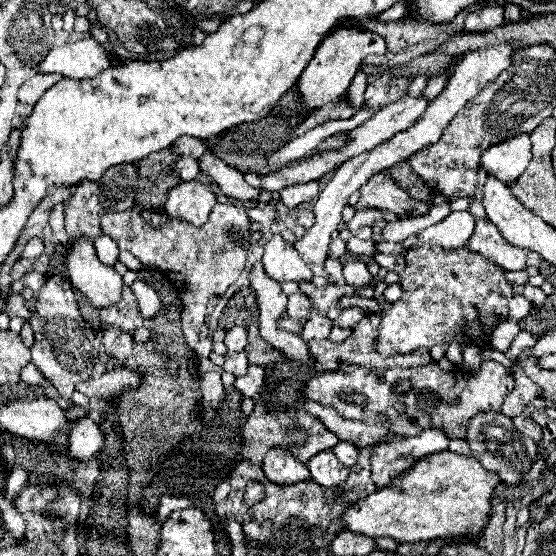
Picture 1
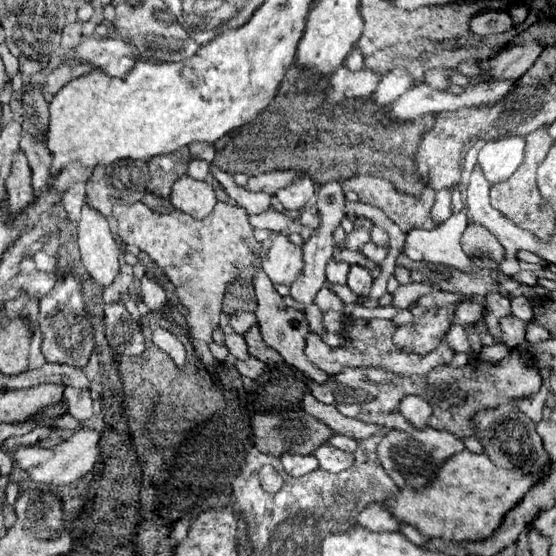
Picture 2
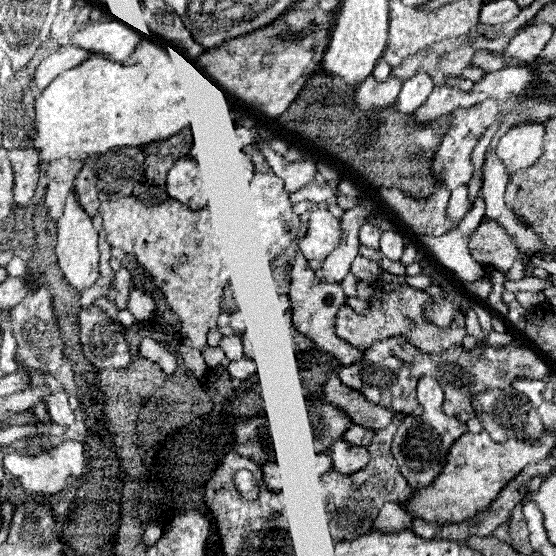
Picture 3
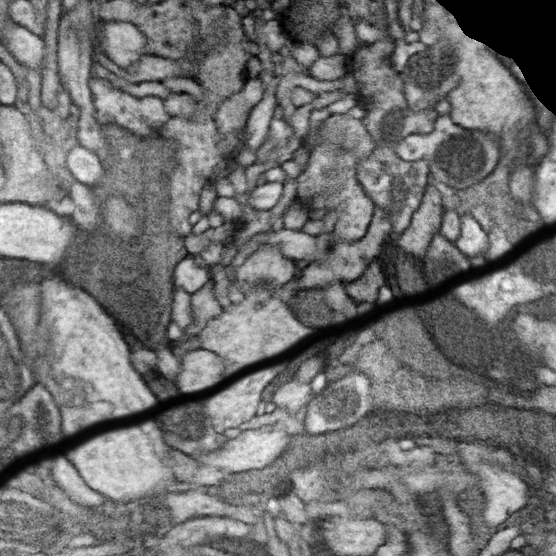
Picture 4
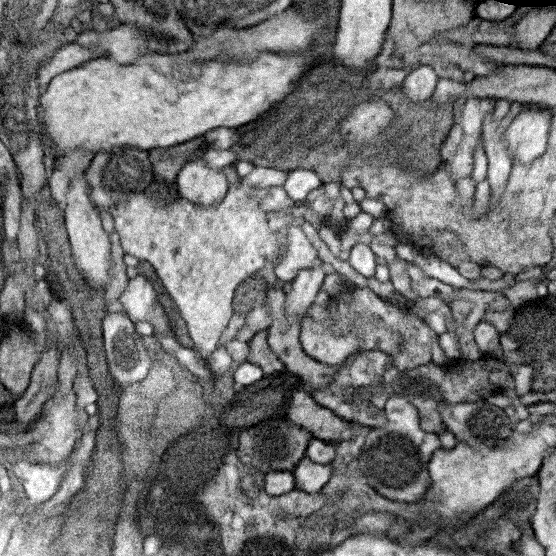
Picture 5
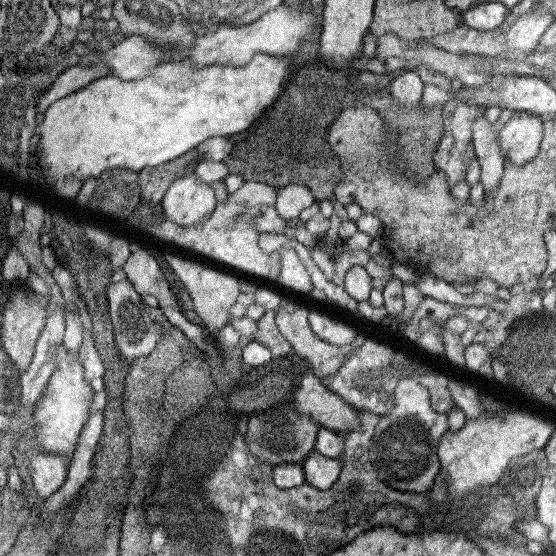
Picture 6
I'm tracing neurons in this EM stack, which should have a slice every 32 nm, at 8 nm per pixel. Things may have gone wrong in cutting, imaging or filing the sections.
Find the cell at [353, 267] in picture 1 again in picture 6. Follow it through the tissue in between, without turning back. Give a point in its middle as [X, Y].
[358, 283]

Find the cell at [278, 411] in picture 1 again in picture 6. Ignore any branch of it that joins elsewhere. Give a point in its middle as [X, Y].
[279, 437]

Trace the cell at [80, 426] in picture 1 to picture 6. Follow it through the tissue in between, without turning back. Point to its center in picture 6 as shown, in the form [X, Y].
[48, 474]

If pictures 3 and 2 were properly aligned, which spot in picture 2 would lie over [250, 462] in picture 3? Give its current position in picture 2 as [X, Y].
[270, 457]

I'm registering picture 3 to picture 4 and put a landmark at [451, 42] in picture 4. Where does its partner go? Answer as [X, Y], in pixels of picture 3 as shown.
[538, 432]

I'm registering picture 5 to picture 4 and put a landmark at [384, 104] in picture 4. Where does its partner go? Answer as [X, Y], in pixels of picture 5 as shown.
[449, 384]

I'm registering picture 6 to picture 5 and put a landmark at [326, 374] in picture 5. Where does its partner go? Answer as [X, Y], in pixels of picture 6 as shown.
[335, 356]

